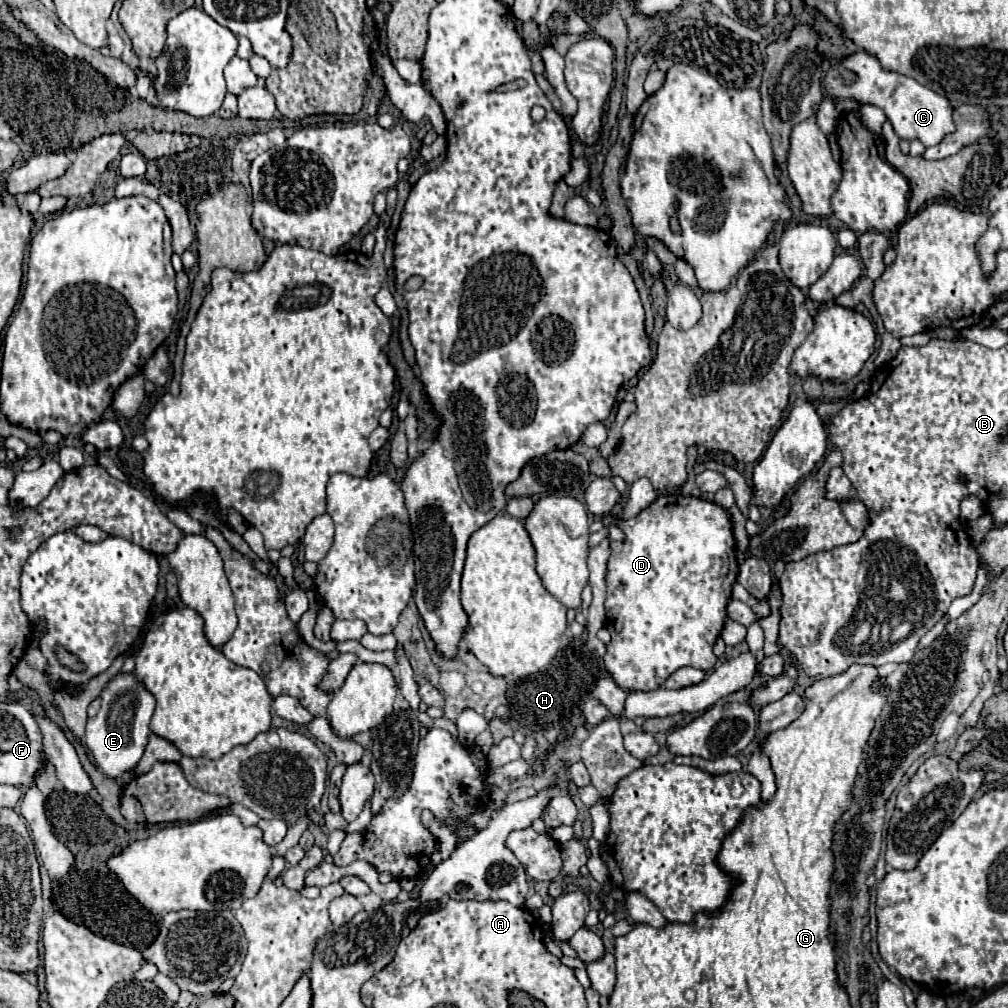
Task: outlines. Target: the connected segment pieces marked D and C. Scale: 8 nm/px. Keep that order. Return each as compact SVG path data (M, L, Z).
M666 494L658 496L638 516L620 518L618 526L626 534L626 540L610 542L606 628L612 640L606 644L604 670L626 692L658 690L682 666L712 670L718 660L712 646L728 618L726 606L732 598L732 584L738 578L734 524L728 510L702 498Z
M856 52L842 62L832 64L832 68L826 72L824 86L828 96L832 96L834 100L854 98L860 104L874 104L882 108L900 138L918 138L924 146L936 146L946 134L954 132L952 106L944 96L922 86L910 76L884 70L880 62L868 52Z

